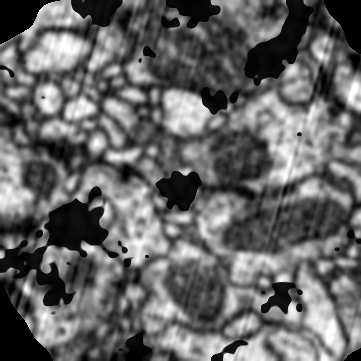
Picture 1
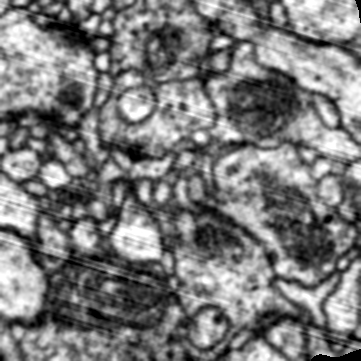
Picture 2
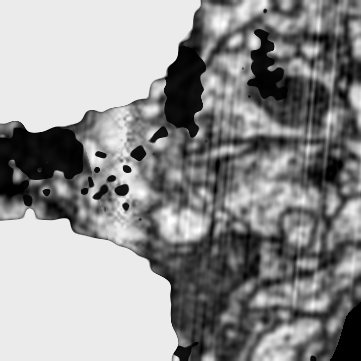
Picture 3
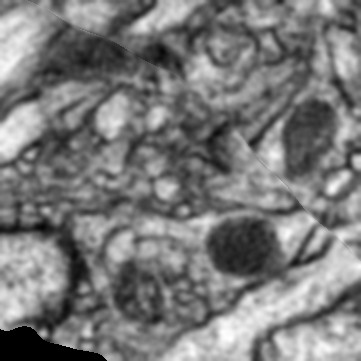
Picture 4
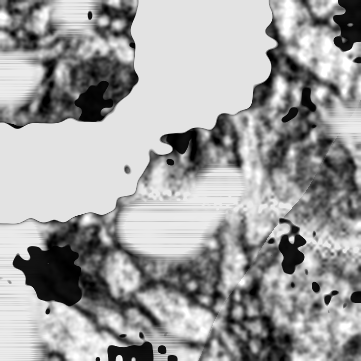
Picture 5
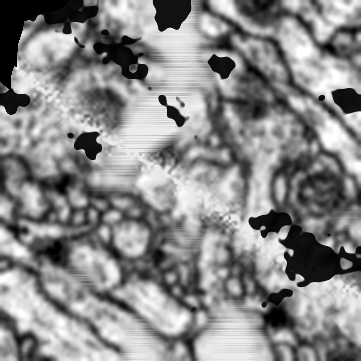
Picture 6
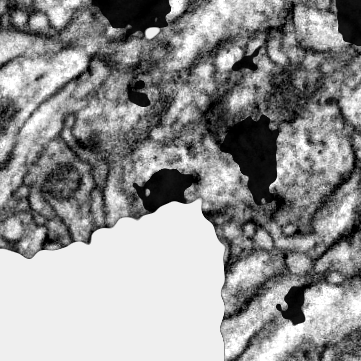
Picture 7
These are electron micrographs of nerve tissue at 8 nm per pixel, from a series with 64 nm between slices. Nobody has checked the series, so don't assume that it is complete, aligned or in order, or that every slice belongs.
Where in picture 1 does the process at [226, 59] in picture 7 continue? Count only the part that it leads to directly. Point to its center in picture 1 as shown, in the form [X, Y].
[320, 317]

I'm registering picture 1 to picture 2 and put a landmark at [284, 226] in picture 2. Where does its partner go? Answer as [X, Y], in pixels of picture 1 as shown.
[288, 211]

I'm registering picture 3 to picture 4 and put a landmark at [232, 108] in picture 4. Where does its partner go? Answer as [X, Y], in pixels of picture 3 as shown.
[260, 177]

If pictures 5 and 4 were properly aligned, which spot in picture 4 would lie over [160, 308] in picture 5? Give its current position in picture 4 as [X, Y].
[37, 110]

